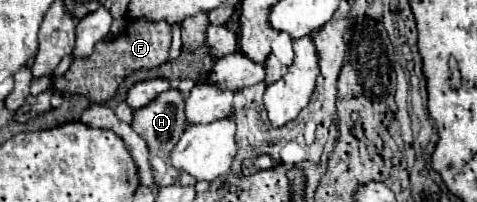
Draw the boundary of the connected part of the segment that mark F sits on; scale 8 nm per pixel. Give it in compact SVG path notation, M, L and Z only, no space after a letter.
M136 21L134 25L126 27L126 33L120 33L114 41L98 41L94 53L86 59L74 59L70 69L56 79L56 89L64 93L80 93L86 95L90 101L104 103L112 99L118 85L130 73L138 69L154 69L168 61L168 49L172 43L172 27L164 21L150 23L150 21Z

